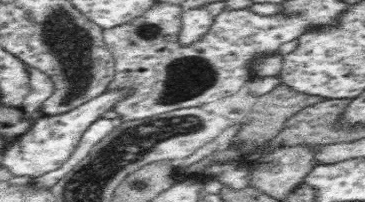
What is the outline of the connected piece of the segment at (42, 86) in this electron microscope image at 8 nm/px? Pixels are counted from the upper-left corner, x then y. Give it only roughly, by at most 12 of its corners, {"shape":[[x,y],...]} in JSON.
{"shape":[[24,64],[31,91],[21,109],[37,120],[53,95],[51,77]]}

